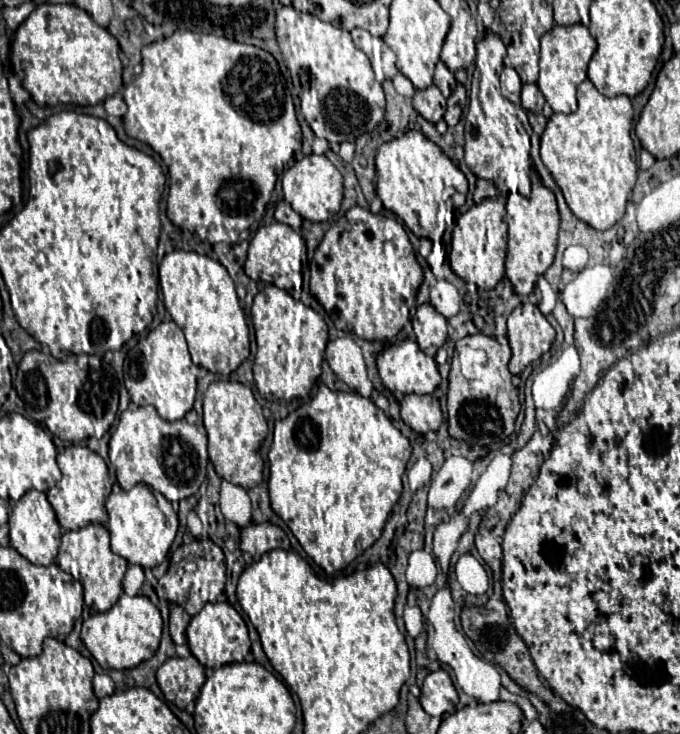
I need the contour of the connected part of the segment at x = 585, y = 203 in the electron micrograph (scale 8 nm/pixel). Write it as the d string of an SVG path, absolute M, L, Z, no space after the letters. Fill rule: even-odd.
M590 80L578 86L578 110L574 114L554 114L540 138L540 157L550 170L554 182L564 194L564 200L572 214L596 230L608 230L622 220L628 196L636 184L636 152L630 136L634 110L628 96L606 98Z

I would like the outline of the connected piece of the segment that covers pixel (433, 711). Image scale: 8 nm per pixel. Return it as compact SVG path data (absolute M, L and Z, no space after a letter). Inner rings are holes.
M438 668L426 676L420 694L420 704L430 716L444 716L454 712L458 704L458 692L446 670Z

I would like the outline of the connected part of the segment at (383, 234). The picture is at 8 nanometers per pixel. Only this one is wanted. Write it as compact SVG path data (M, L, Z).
M350 208L322 238L310 264L310 292L324 306L334 326L364 340L392 340L410 320L410 308L416 304L416 292L422 284L422 268L402 224L384 214L372 214L366 208Z

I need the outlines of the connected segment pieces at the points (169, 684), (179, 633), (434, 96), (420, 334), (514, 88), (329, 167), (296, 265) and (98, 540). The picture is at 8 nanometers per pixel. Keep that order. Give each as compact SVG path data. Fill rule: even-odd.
M176 656L176 658L168 658L158 668L156 680L164 698L176 704L180 710L184 710L200 694L206 676L202 664L194 656L190 658Z
M174 606L170 610L170 636L174 644L186 644L188 622L190 622L190 614L182 606Z
M430 86L426 90L416 90L414 110L428 122L436 124L438 120L442 120L444 112L446 112L446 98L442 96L442 92L436 86Z
M430 304L418 306L415 316L411 320L416 341L420 350L428 356L434 356L436 350L446 342L446 318L436 312Z
M504 68L500 74L500 86L502 86L502 94L514 102L516 106L520 104L520 90L522 90L522 82L520 76L516 74L514 68Z
M310 154L304 160L296 162L296 166L292 166L284 174L282 188L284 188L284 200L304 220L310 220L310 222L326 222L334 218L342 204L342 174L336 170L336 166L326 156Z
M272 222L268 226L262 226L252 238L244 270L252 280L274 284L298 300L302 292L302 269L306 265L308 265L308 258L304 238L299 232L292 230L288 224Z
M90 524L86 528L64 533L56 564L70 573L75 580L82 582L86 606L98 612L106 612L108 608L112 608L112 604L116 604L122 594L122 578L128 568L128 562L110 550L110 536L102 524Z

